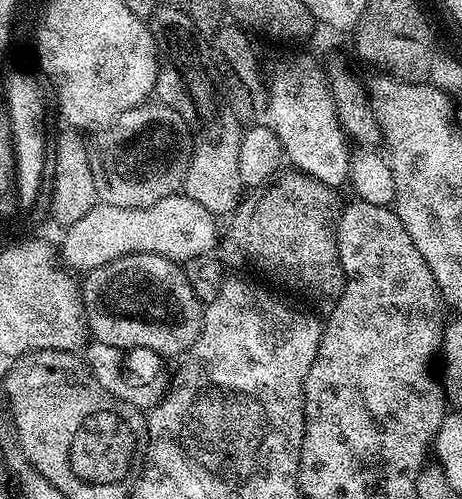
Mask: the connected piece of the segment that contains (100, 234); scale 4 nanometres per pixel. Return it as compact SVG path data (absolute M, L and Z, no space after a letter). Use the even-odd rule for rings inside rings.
M183 192L174 196L166 196L166 200L158 200L158 204L150 204L146 208L118 208L97 204L94 208L90 208L90 212L86 212L86 216L82 216L82 220L67 223L65 230L68 231L65 232L64 239L60 242L60 250L58 246L58 254L63 265L72 272L97 270L114 260L131 254L157 254L168 258L171 262L183 264L194 256L209 253L215 242L217 245L216 222L217 219L213 214L206 212L206 208L198 204L198 200L190 200Z

